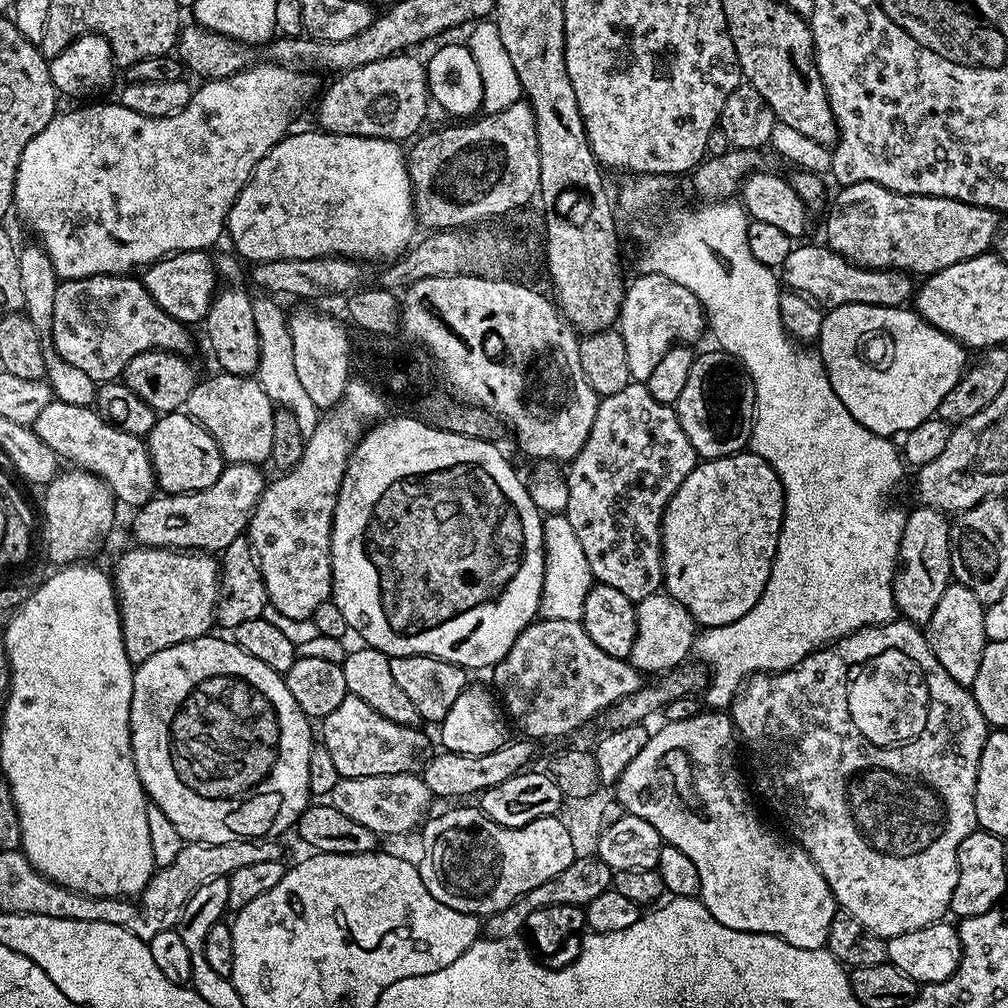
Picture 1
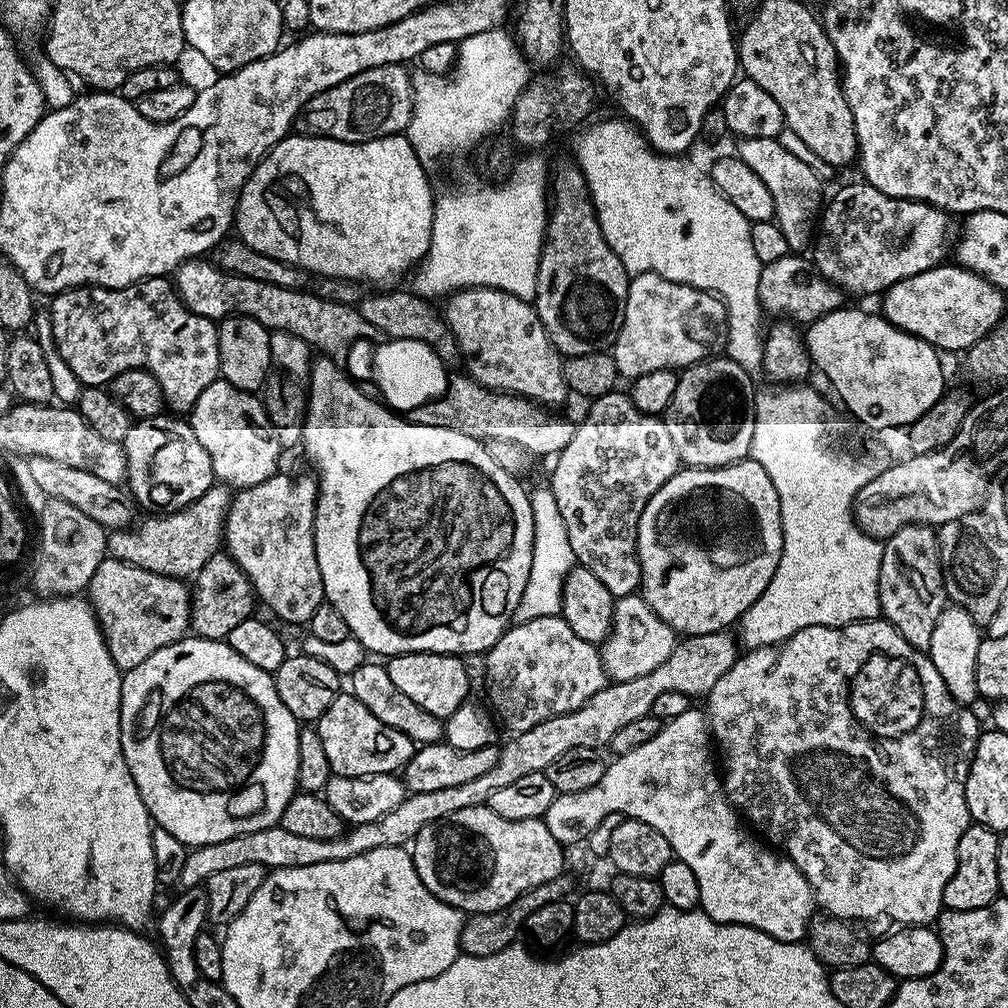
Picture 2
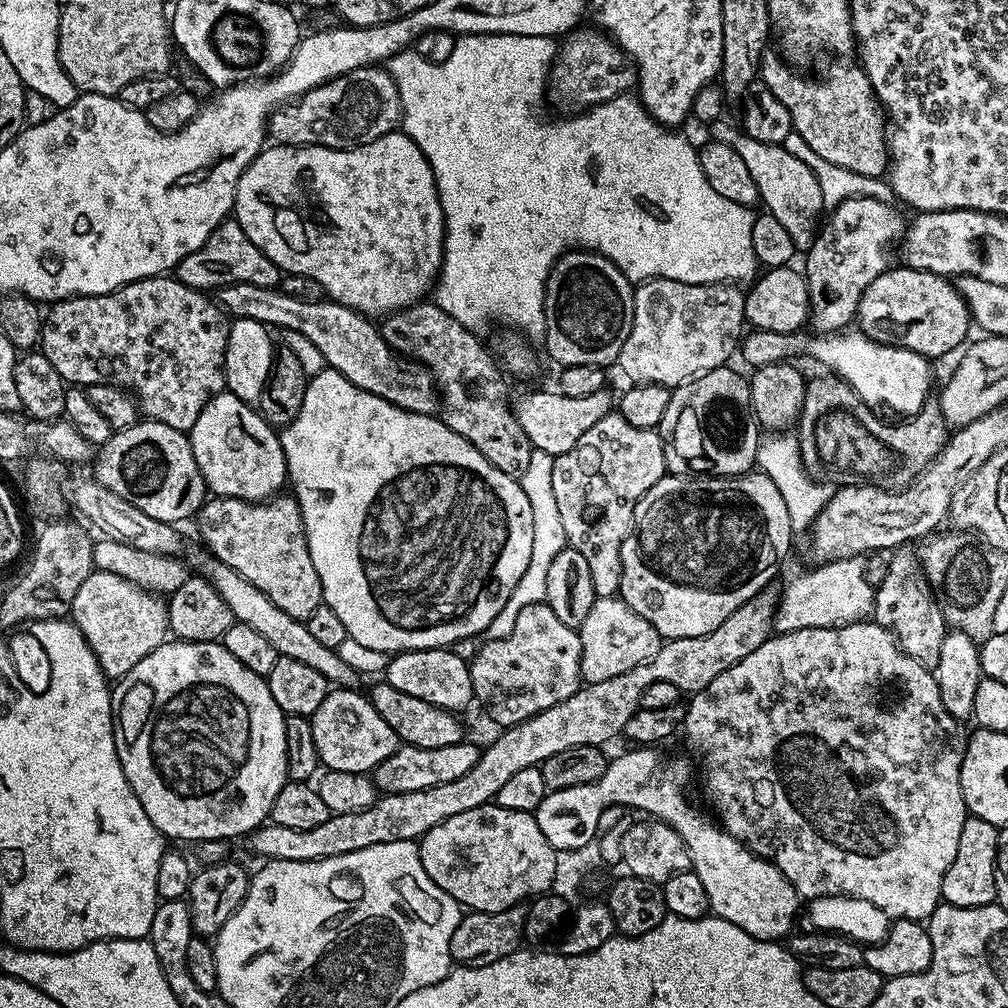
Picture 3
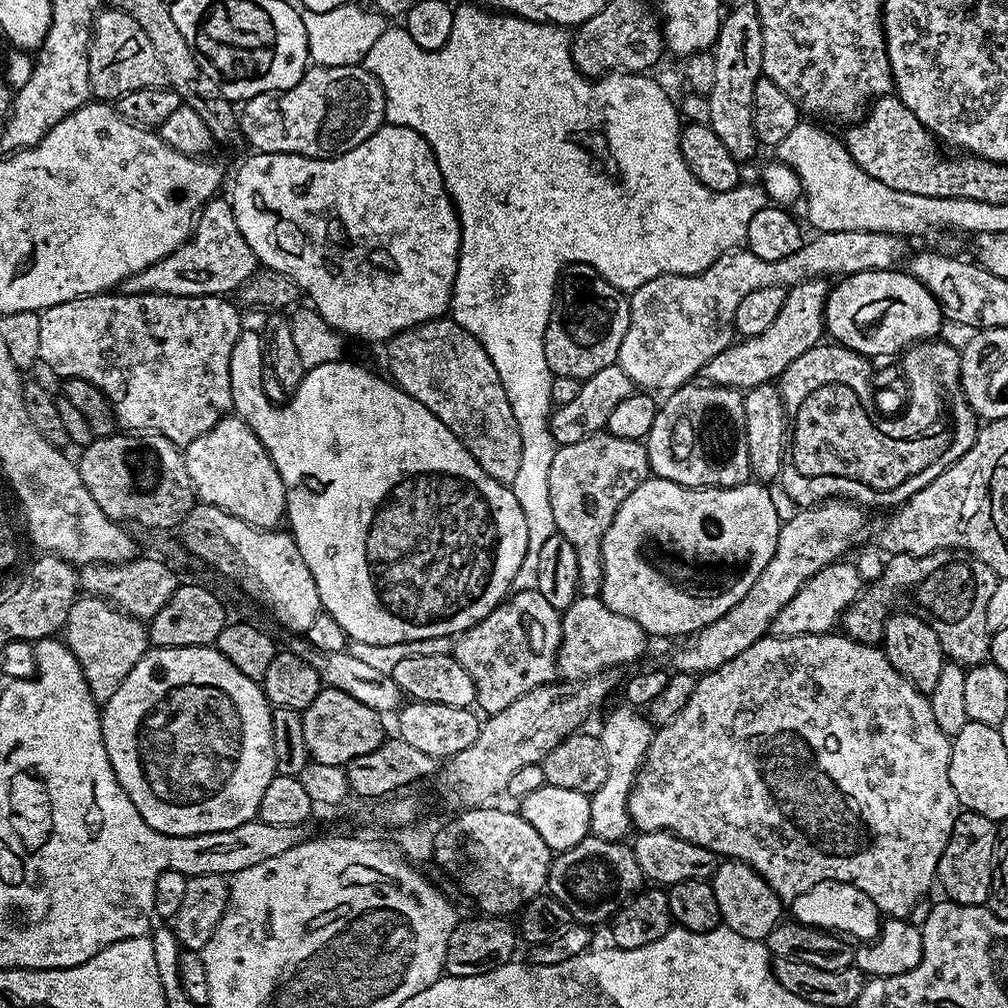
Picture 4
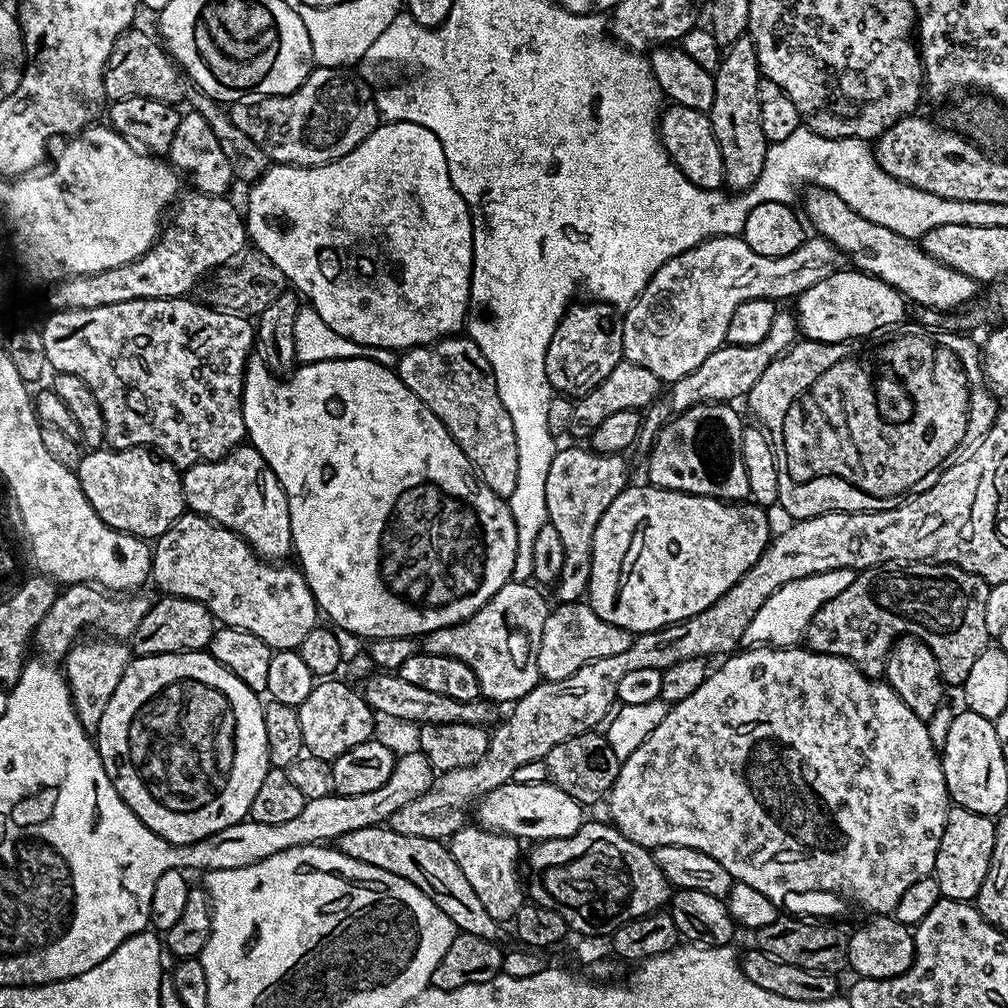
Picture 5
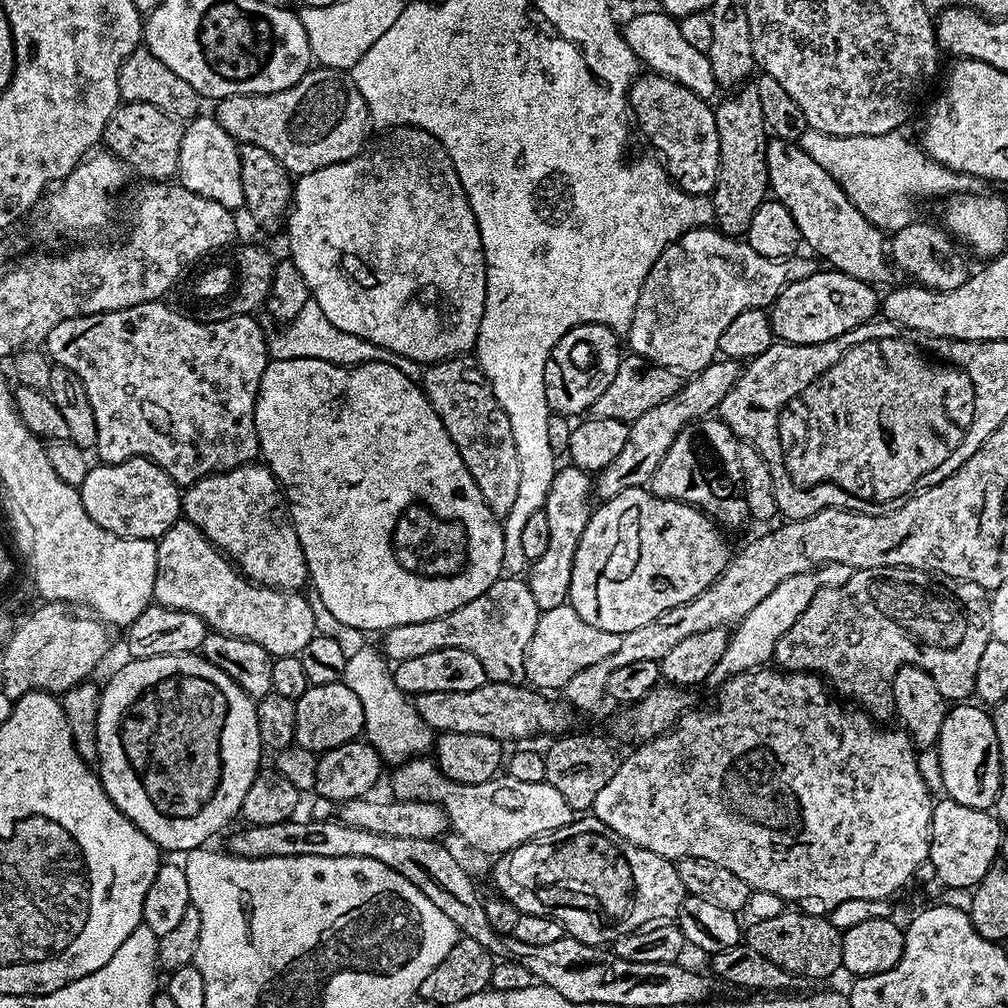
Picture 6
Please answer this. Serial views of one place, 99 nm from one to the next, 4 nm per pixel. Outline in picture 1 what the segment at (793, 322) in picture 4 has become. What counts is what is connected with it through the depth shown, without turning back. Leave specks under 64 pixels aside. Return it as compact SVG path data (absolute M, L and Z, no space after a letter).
M858 182L857 184L846 184L839 189L840 193L836 197L831 197L832 209L828 212L828 221L824 224L824 236L827 247L839 254L843 260L847 260L849 264L857 264L863 268L882 268L885 270L895 270L898 272L907 272L915 274L920 278L927 278L933 272L941 272L946 270L946 266L954 266L963 260L969 260L975 256L983 256L989 251L988 248L993 247L994 241L998 236L998 229L1001 227L1001 217L997 213L991 212L988 208L982 206L970 206L966 202L958 202L954 198L942 198L941 196L907 196L901 192L891 192L882 186L878 186L874 182Z

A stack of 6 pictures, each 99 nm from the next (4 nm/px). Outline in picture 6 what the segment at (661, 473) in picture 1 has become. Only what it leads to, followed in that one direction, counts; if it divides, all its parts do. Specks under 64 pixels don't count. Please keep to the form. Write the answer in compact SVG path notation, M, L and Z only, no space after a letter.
M565 466L556 477L549 479L544 493L543 511L550 530L546 550L537 560L527 565L526 583L530 594L534 594L534 602L538 602L541 612L554 610L554 606L568 603L570 574L573 570L574 554L578 542L582 538L582 530L586 530L586 522L594 511L594 480L589 473L580 468Z

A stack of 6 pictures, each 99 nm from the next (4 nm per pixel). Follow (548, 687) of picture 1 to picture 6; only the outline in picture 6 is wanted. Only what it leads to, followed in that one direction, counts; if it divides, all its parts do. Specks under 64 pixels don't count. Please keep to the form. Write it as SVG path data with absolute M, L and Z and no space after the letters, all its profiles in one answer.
M507 576L496 580L486 594L478 594L474 602L466 602L466 606L458 606L458 610L442 614L442 618L389 628L382 636L383 655L389 661L399 662L418 658L421 654L434 654L434 650L470 650L470 654L482 662L482 670L486 670L491 683L520 684L524 680L526 646L530 646L541 610L538 602L534 602L534 594L530 594L527 583Z

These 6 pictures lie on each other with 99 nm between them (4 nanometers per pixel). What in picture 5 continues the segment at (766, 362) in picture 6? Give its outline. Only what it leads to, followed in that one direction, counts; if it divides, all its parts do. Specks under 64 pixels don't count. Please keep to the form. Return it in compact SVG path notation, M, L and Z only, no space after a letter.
M807 338L801 339L788 351L783 352L777 360L770 362L770 366L766 366L765 372L762 373L762 378L758 378L758 382L754 382L754 386L748 391L746 403L749 410L756 415L755 423L768 433L778 468L784 468L784 452L780 452L780 420L784 420L784 408L788 408L788 400L792 400L792 396L796 396L796 392L800 392L804 384L812 384L815 376L842 355L843 344L827 344Z

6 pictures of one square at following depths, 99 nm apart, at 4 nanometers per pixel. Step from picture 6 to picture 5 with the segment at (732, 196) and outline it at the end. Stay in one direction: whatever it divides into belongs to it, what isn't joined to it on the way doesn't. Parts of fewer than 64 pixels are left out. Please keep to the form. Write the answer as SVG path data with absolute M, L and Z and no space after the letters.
M739 36L723 49L714 75L714 102L710 115L714 138L718 138L718 150L722 150L724 184L732 192L742 192L758 182L769 145L766 134L762 134L762 114L758 114L758 86L762 77L751 36Z

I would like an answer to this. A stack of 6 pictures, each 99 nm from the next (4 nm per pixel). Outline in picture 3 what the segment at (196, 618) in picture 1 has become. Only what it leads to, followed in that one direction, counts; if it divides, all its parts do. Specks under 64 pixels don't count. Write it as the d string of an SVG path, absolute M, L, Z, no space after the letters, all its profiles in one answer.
M93 570L86 578L86 582L82 582L82 586L78 586L78 594L74 594L70 619L82 630L90 650L94 650L94 654L98 658L100 669L112 682L119 680L130 670L134 670L134 666L138 666L138 662L142 662L142 658L146 658L146 654L150 654L160 644L165 643L170 636L168 606L157 593L148 592L142 586L138 586L118 574L99 570Z

